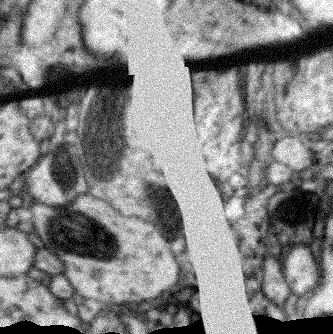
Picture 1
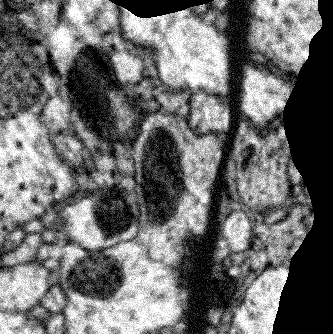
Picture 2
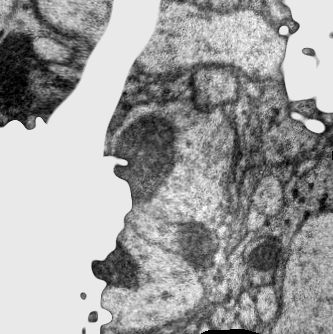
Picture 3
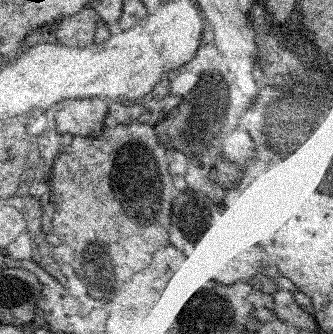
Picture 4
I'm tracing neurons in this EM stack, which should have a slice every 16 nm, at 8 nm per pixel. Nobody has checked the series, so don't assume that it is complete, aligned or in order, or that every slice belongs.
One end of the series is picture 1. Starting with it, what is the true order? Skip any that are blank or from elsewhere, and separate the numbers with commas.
1, 2, 3, 4

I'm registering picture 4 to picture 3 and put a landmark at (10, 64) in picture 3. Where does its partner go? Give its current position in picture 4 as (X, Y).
(209, 98)

